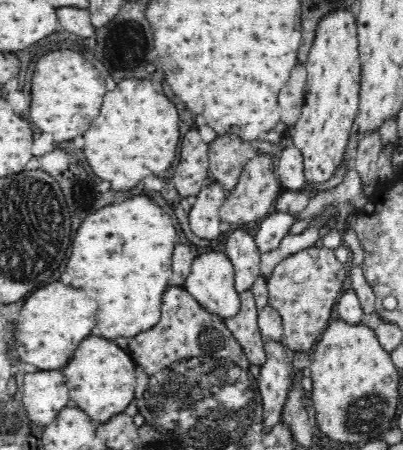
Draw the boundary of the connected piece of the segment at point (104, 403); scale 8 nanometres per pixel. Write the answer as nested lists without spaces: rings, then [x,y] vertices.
[[[87,337],[69,365],[63,369],[72,404],[82,409],[96,424],[109,421],[113,415],[123,413],[135,397],[136,373],[133,359],[119,349],[113,341],[103,337]]]

